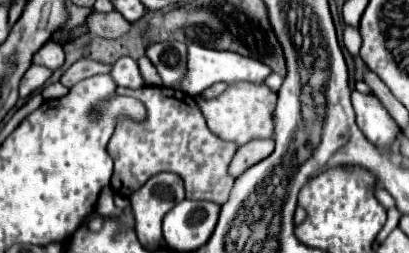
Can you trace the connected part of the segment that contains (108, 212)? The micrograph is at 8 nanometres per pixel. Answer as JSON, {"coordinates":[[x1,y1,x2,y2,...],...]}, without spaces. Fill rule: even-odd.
{"coordinates":[[104,188,98,198,96,211,101,216,120,216,123,211,118,209,111,199,114,199,111,188]]}

